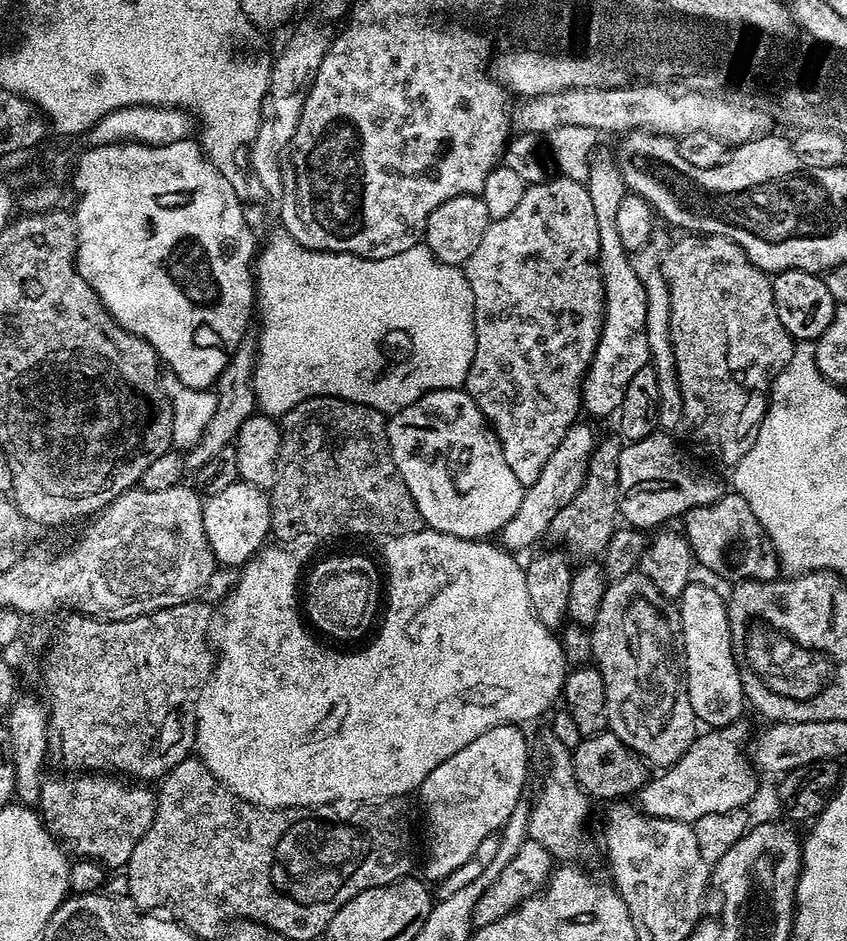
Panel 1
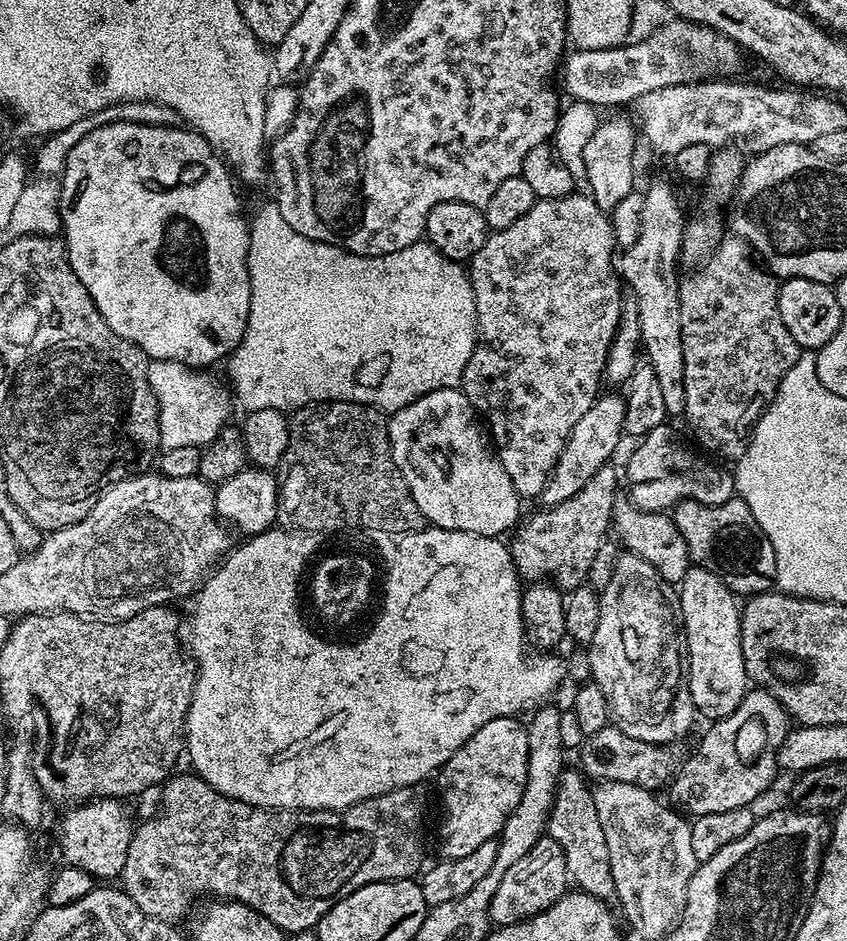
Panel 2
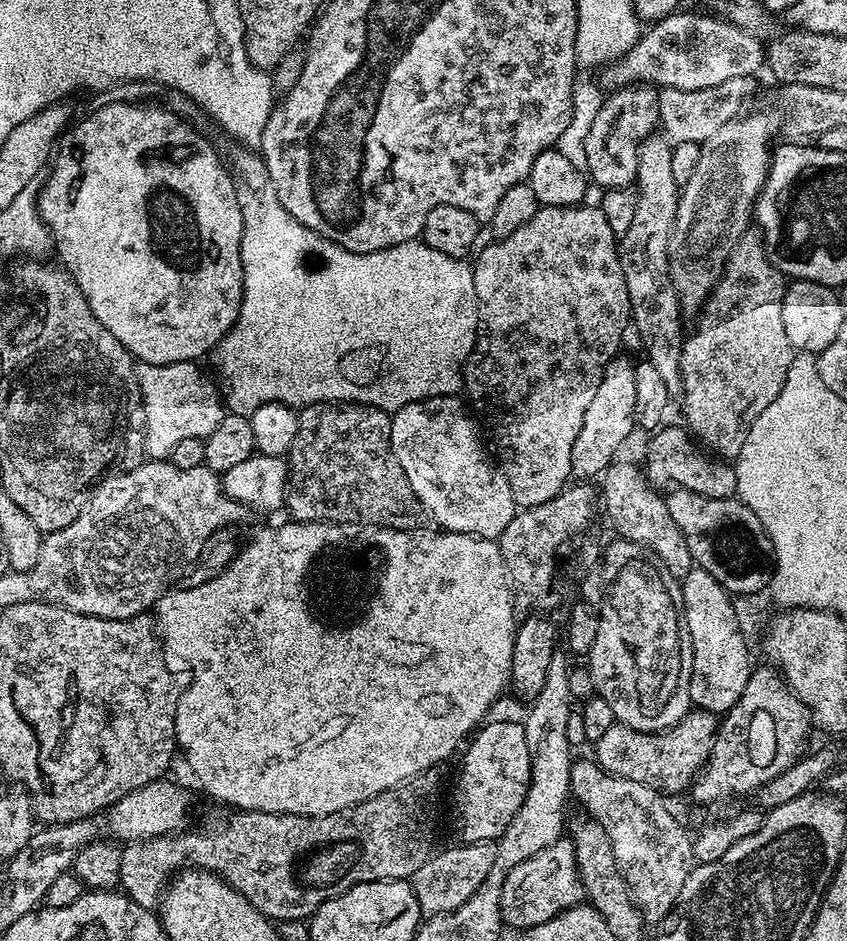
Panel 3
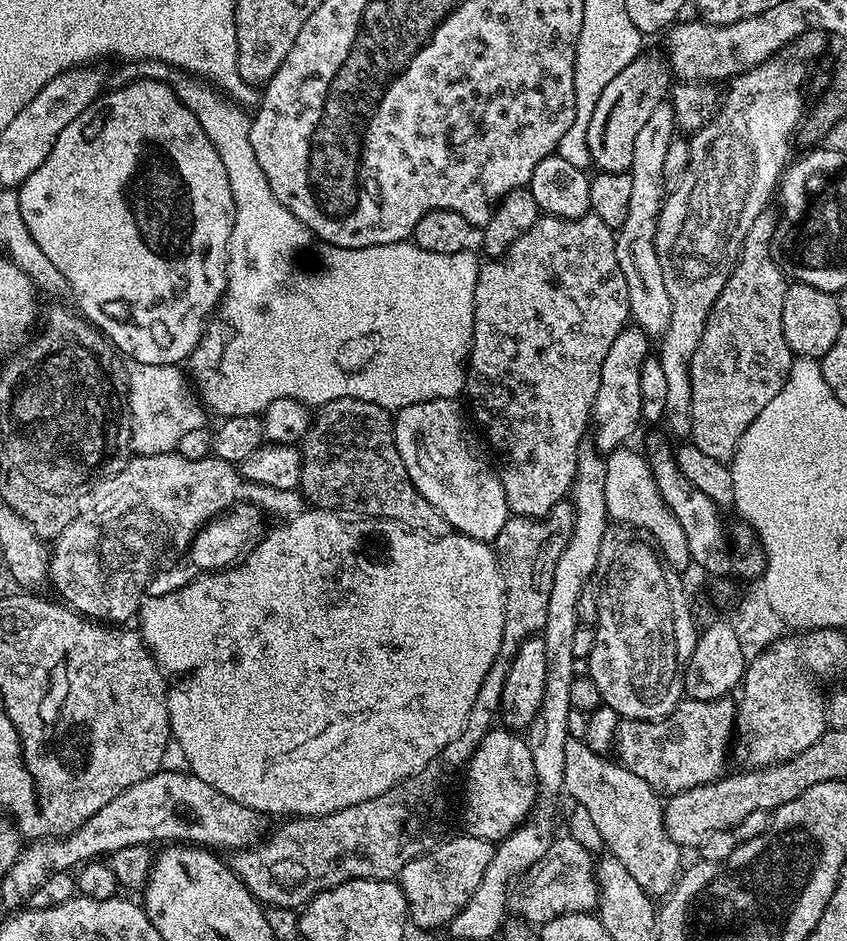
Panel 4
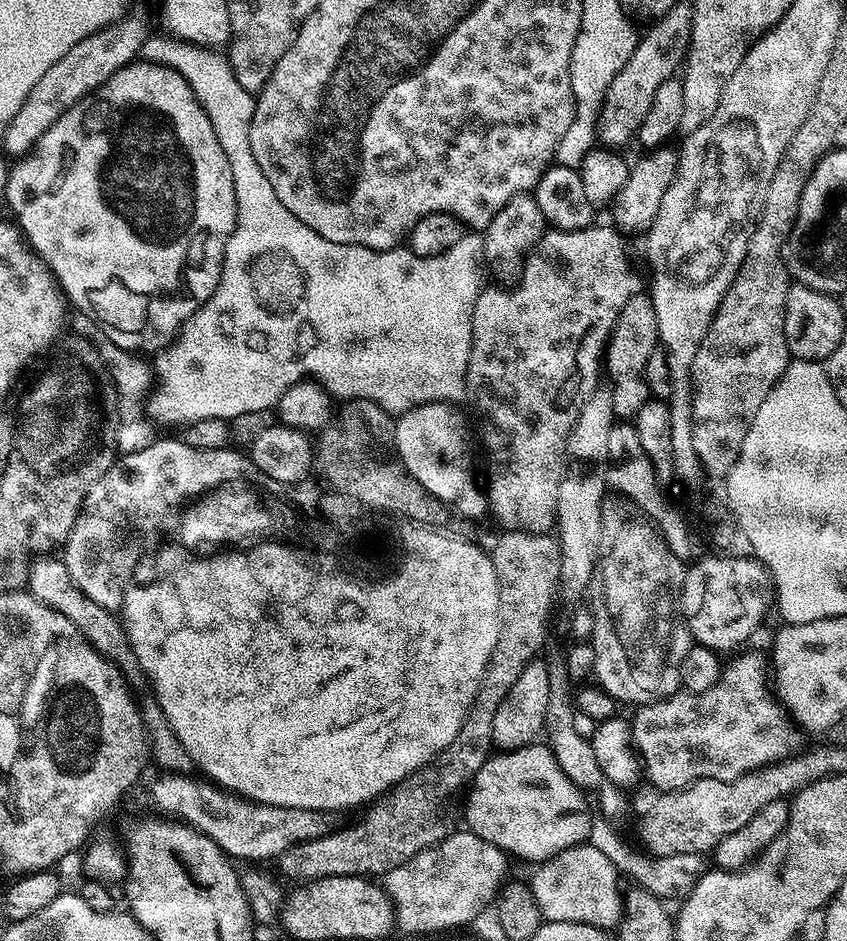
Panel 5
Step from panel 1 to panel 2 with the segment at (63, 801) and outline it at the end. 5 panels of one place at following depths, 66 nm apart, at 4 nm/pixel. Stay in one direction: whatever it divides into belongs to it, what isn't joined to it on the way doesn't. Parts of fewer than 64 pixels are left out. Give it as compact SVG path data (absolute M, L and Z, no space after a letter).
M102 796L94 800L85 800L67 809L68 812L60 820L60 850L64 854L64 864L78 866L78 870L86 870L97 881L112 882L119 877L122 866L126 866L126 850L130 850L130 838L134 831L132 812L127 808L125 801L120 798Z

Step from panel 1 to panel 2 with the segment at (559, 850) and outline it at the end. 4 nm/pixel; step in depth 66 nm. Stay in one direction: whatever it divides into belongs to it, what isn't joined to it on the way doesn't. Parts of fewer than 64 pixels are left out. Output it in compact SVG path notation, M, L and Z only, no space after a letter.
M565 767L560 776L546 832L558 842L558 846L562 846L571 883L594 898L612 902L616 900L616 887L610 870L610 846L606 846L606 834L602 834L602 822L598 822L598 810L594 806L589 781L583 771L573 768Z

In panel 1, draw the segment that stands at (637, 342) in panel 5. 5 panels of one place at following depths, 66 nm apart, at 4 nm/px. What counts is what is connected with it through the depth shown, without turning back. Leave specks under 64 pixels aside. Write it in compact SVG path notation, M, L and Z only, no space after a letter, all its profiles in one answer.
M583 422L572 425L571 430L558 442L558 450L550 454L546 466L542 466L542 474L538 474L538 482L527 485L522 498L522 506L518 506L518 514L506 522L506 526L498 533L498 540L509 553L520 554L523 548L536 543L543 535L546 536L552 527L558 510L582 490L582 482L588 473L588 463L592 458L598 443L598 436L592 433L592 428Z

